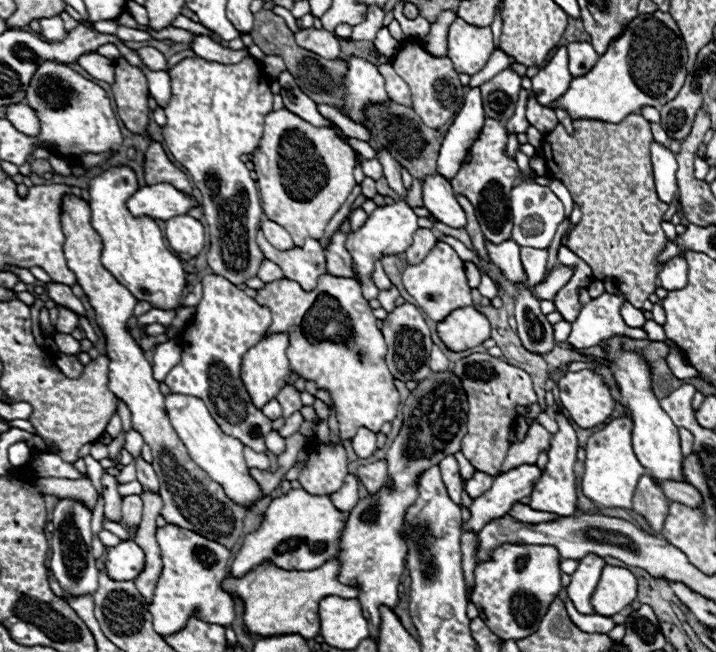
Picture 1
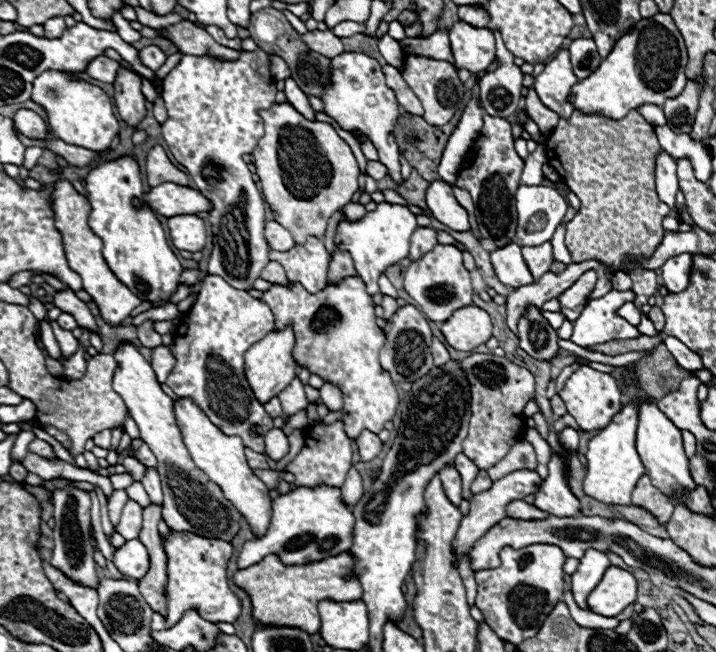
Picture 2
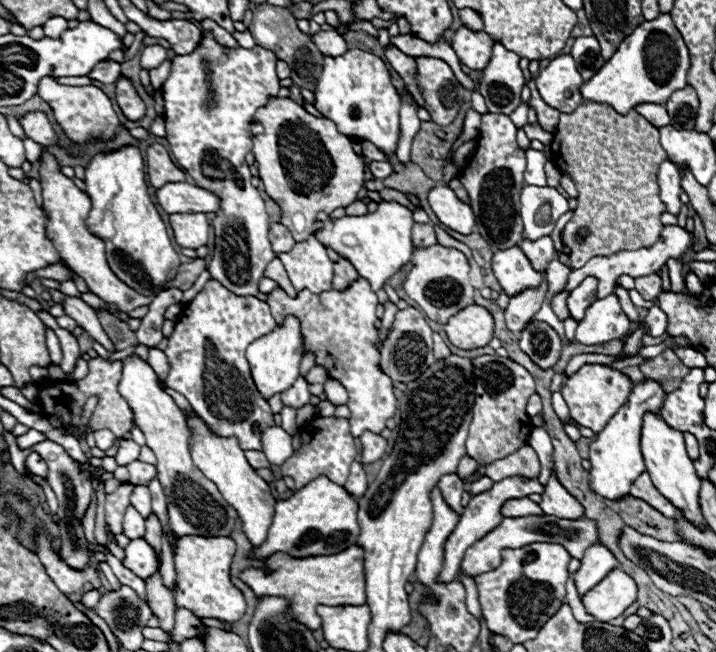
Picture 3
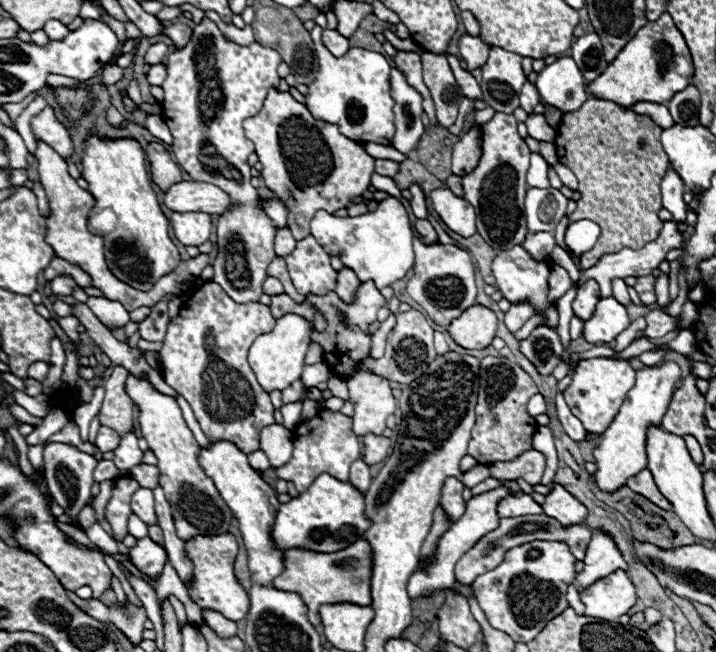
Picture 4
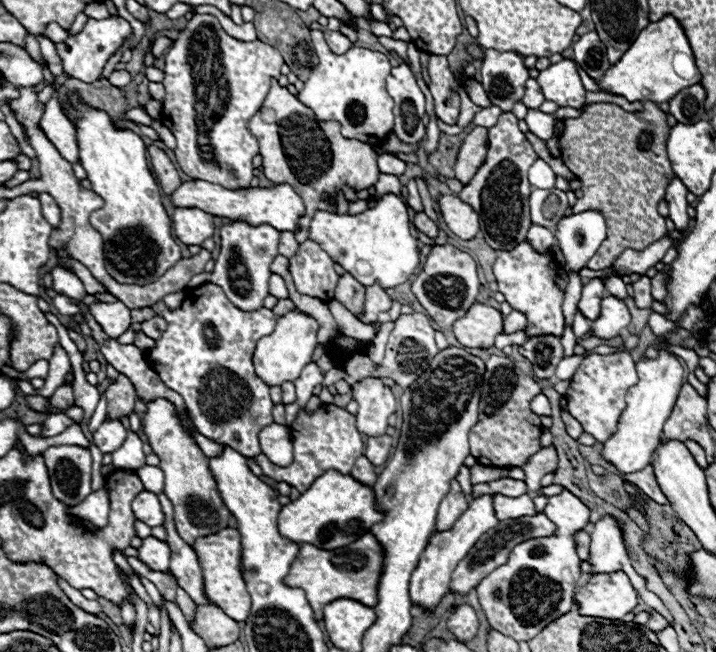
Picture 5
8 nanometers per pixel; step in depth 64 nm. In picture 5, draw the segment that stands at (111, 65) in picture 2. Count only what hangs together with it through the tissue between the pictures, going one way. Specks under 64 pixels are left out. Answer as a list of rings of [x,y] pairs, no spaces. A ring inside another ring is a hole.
[[[114,70],[114,72],[108,76],[108,80],[110,80],[112,86],[122,88],[122,86],[126,86],[126,84],[132,82],[132,74],[126,72],[126,70]]]

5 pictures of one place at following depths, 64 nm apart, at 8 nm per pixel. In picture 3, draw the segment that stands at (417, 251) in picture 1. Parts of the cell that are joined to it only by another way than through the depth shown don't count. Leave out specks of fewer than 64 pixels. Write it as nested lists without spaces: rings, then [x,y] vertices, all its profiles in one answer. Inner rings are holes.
[[[414,222],[412,234],[414,234],[414,236],[412,236],[414,246],[434,246],[434,244],[436,244],[436,234],[434,234],[432,224],[420,224],[420,222]]]

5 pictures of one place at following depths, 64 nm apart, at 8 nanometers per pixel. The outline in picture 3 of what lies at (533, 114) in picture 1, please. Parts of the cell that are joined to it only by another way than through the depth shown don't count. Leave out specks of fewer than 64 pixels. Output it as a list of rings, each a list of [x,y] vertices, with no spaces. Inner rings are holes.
[[[532,78],[530,82],[527,82],[526,85],[532,90],[532,102],[530,102],[530,106],[536,108],[536,112],[538,112],[538,122],[542,122],[542,124],[546,126],[546,130],[552,130],[552,132],[554,132],[554,128],[558,126],[560,112],[554,110],[554,108],[550,108],[550,106],[540,98],[534,78]]]

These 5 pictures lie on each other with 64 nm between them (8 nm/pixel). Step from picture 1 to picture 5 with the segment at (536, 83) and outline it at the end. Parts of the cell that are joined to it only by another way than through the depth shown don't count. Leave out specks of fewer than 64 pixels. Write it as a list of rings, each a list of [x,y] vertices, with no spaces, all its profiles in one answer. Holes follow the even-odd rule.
[[[564,58],[564,60],[548,66],[546,70],[540,72],[540,76],[536,80],[538,80],[546,100],[550,100],[562,108],[566,108],[566,106],[580,108],[584,104],[586,90],[580,82],[580,76],[578,76],[572,60]]]

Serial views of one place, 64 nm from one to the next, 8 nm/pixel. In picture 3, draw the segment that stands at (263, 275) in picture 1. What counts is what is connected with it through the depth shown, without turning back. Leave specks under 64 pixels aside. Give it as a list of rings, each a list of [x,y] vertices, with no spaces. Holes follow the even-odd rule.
[[[274,258],[274,260],[266,266],[264,276],[276,280],[276,282],[280,284],[280,288],[282,288],[284,292],[288,292],[290,296],[296,296],[296,290],[294,290],[294,286],[292,286],[292,282],[290,282],[290,278],[288,278],[288,274],[286,274],[286,268],[284,268],[284,264],[282,264],[280,258]]]

